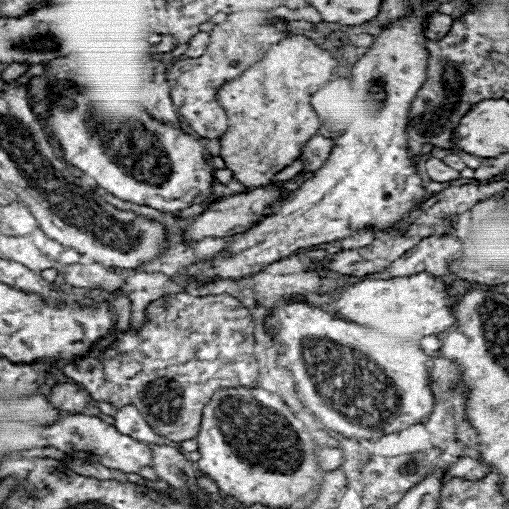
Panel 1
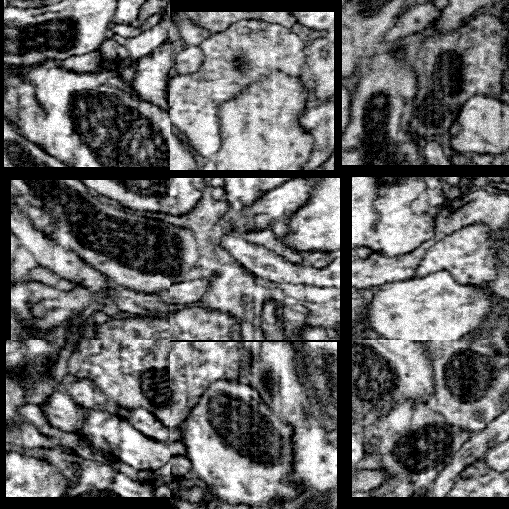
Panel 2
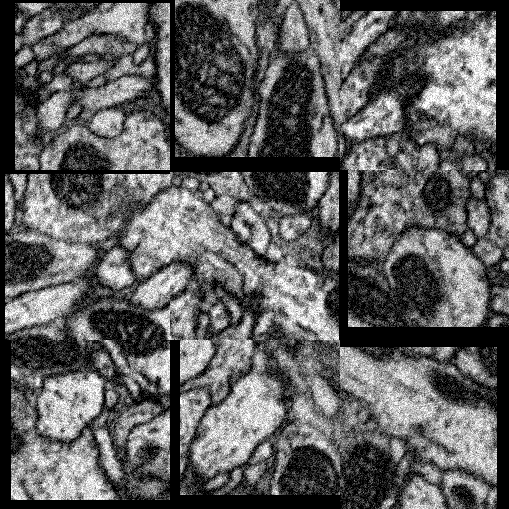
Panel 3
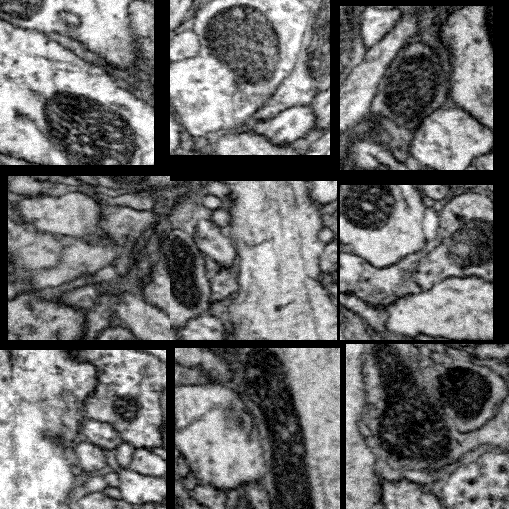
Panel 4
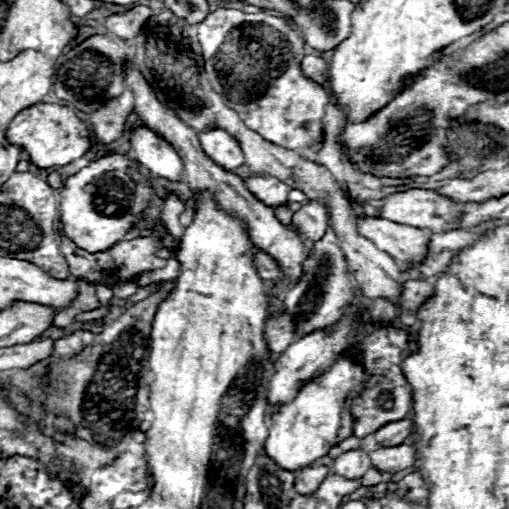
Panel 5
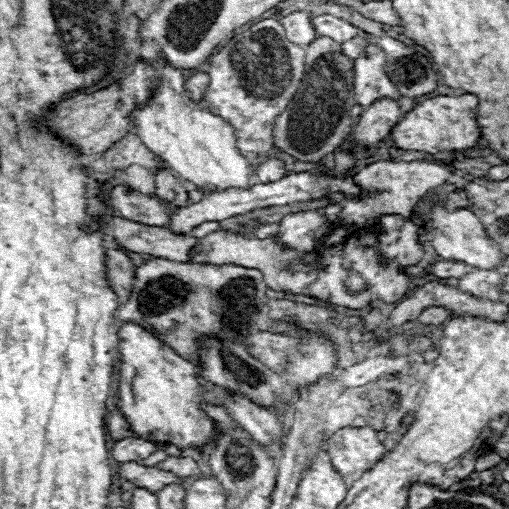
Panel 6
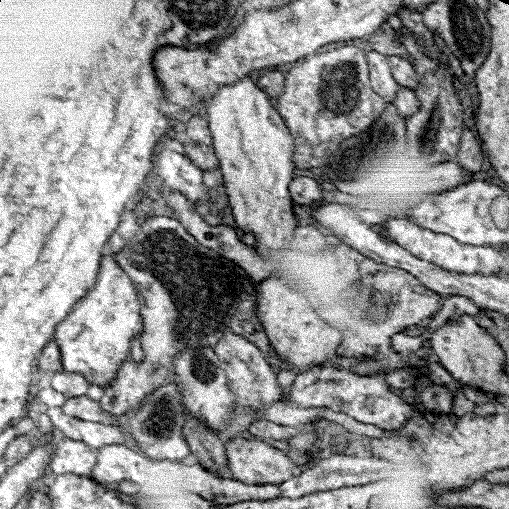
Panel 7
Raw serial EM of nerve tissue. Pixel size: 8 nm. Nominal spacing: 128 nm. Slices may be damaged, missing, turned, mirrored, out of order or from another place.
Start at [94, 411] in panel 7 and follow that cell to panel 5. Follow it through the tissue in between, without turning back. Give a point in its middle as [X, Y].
[306, 480]

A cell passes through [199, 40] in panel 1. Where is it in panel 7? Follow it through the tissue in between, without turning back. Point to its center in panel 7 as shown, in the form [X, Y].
[272, 83]

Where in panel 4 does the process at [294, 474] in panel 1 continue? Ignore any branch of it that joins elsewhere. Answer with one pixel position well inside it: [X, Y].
[210, 425]

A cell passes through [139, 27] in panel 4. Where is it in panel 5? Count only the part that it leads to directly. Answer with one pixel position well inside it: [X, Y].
[322, 25]

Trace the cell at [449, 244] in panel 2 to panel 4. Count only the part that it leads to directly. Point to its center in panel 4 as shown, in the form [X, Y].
[483, 240]

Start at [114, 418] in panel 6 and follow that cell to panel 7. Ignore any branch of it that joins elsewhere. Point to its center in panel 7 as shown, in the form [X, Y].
[49, 361]

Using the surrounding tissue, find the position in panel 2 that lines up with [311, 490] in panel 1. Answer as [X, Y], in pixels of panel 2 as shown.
[308, 493]

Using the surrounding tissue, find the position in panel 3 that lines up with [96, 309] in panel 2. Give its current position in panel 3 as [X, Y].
[345, 126]

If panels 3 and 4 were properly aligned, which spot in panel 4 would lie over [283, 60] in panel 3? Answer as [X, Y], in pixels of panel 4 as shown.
[84, 212]

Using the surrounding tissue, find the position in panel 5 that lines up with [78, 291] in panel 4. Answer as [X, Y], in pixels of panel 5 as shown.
[437, 286]

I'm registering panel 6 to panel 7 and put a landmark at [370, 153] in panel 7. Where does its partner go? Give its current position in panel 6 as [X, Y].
[316, 114]

